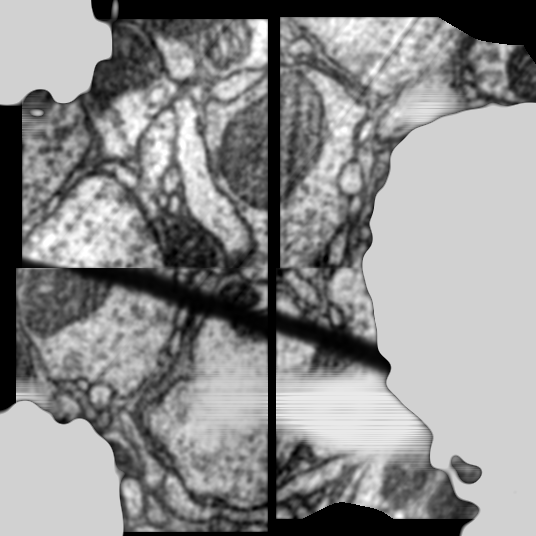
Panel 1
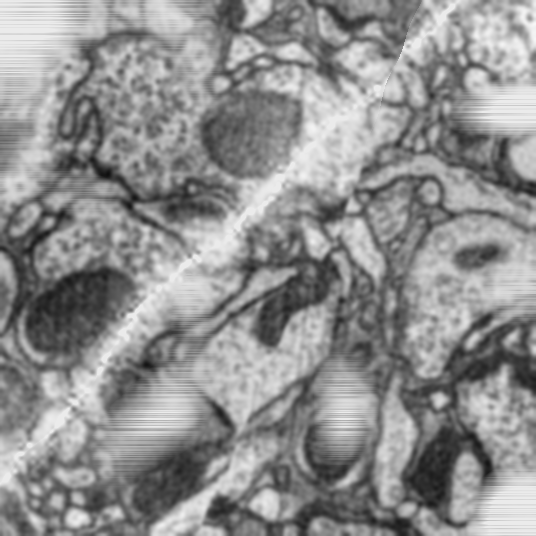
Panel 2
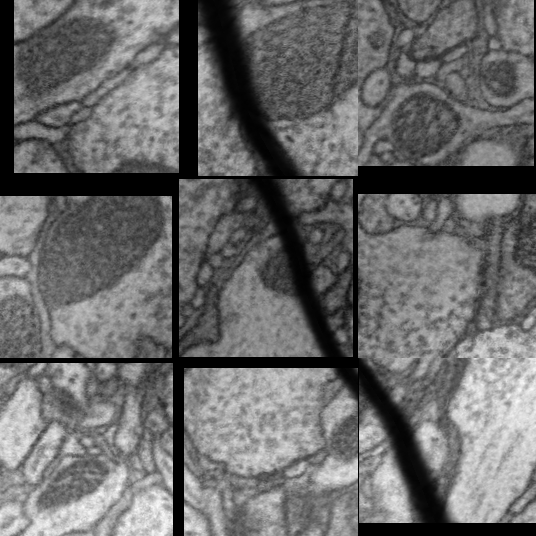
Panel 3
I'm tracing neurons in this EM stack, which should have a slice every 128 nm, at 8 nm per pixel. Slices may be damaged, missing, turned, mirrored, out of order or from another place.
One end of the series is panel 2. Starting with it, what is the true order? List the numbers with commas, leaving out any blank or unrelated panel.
2, 3, 1

